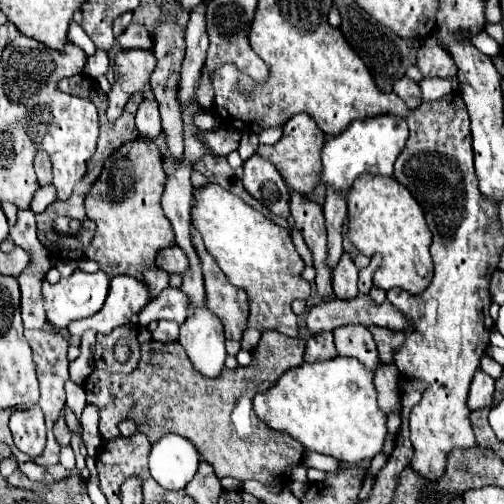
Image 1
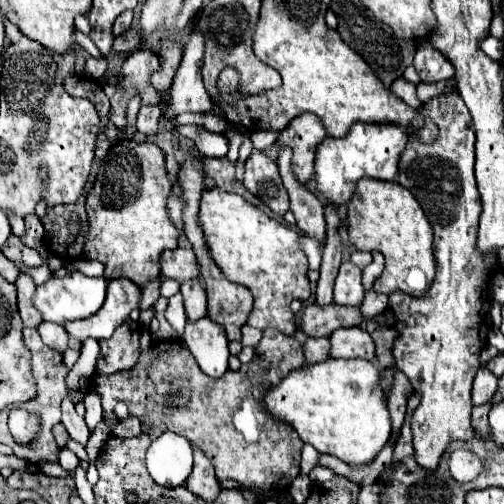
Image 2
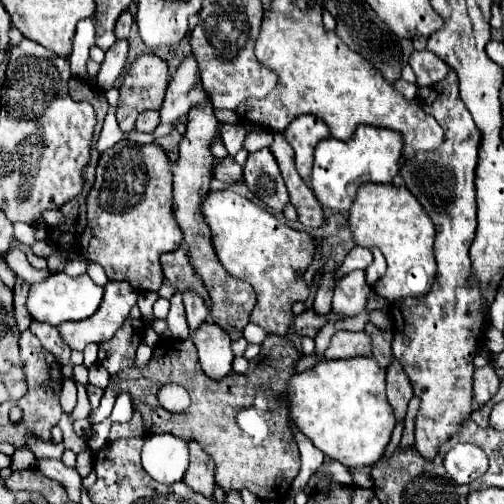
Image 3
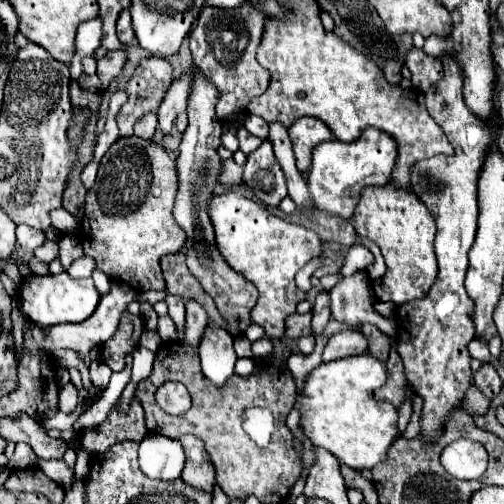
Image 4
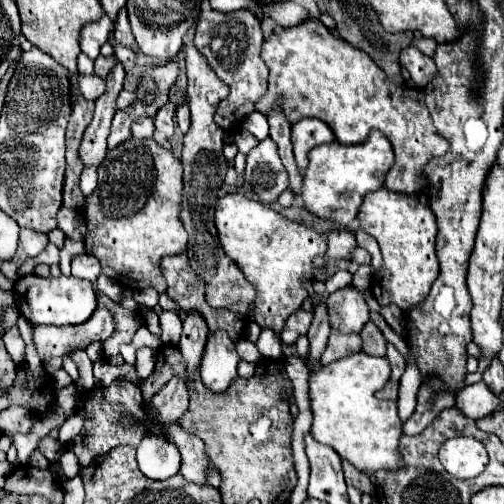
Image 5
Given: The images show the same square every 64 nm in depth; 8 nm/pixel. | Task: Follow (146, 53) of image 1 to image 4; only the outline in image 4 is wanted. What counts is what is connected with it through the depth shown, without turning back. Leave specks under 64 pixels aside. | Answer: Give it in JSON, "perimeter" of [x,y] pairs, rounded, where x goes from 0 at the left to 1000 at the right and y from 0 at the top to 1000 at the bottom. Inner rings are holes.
{"perimeter":[[[302,111],[278,123],[278,131],[270,135],[266,151],[250,171],[254,202],[238,214],[230,230],[238,274],[262,270],[270,238],[278,238],[294,222],[313,218],[341,159],[345,159],[345,135],[333,119]]]}

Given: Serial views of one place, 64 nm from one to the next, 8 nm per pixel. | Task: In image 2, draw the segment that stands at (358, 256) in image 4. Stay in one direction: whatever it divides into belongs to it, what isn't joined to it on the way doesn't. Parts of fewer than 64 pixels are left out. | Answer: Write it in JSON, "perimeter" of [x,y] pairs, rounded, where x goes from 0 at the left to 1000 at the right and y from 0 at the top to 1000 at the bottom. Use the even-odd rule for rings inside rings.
{"perimeter":[[[702,496],[702,500],[694,504],[694,524],[710,528],[710,532],[726,532],[734,520],[738,520],[738,504],[734,504],[734,500]]]}

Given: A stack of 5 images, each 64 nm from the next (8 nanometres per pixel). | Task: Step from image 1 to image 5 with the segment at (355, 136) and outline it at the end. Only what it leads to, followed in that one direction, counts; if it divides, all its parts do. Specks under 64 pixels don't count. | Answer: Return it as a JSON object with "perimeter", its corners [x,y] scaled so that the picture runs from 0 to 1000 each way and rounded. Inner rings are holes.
{"perimeter":[[[738,262],[722,286],[710,290],[679,290],[675,282],[639,286],[615,298],[611,306],[611,333],[599,353],[599,381],[595,393],[603,413],[639,433],[659,437],[679,448],[702,448],[710,417],[718,409],[718,393],[734,377],[750,377],[774,329],[782,325],[782,306],[770,274],[754,262]]]}

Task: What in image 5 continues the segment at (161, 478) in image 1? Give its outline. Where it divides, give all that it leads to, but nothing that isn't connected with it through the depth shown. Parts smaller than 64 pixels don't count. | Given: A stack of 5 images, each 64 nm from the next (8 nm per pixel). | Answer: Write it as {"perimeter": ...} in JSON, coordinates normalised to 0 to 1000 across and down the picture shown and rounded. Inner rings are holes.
{"perimeter":[[[286,865],[270,889],[270,913],[278,937],[298,952],[329,952],[357,933],[353,889],[313,865]]]}

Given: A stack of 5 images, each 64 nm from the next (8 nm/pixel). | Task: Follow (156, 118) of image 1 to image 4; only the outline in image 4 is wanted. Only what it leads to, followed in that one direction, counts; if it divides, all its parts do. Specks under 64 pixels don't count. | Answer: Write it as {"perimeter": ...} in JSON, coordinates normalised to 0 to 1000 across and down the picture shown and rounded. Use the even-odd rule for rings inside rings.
{"perimeter":[[[290,226],[282,230],[270,250],[266,250],[266,266],[274,274],[302,274],[310,262],[310,226]]]}

